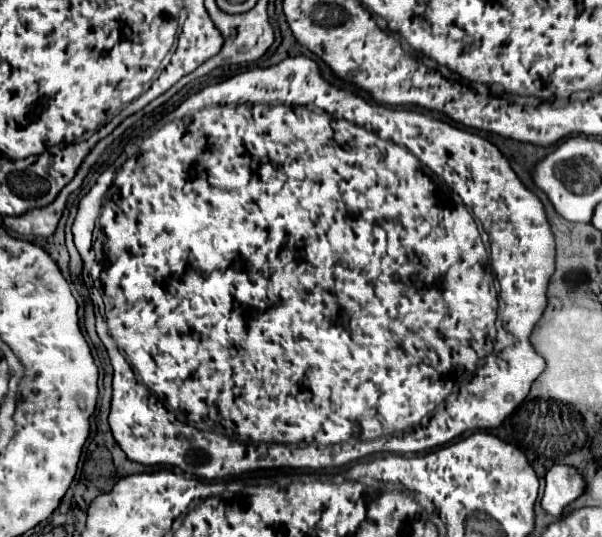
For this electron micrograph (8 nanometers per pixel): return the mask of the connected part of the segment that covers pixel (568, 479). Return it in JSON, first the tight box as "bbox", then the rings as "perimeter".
{"bbox":[540,466,584,516],"perimeter":[[[552,466],[546,472],[546,488],[540,504],[548,514],[560,516],[562,510],[582,494],[582,490],[584,478],[576,468]]]}

